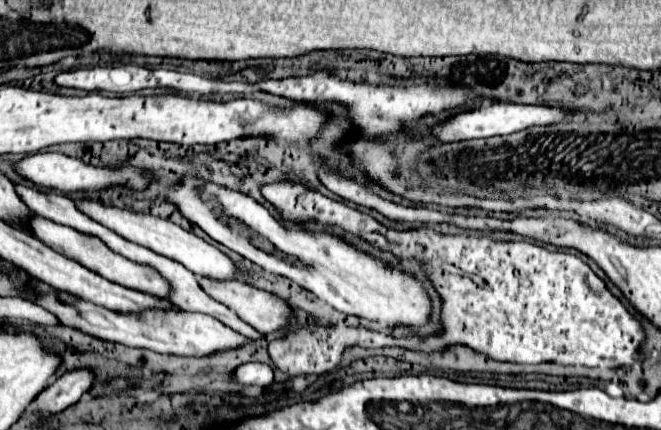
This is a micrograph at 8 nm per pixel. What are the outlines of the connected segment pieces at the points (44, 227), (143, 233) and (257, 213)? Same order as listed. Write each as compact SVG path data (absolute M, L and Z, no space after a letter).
M35 217L31 223L29 223L29 229L31 233L41 239L43 243L49 243L49 247L53 247L55 251L63 253L63 255L69 255L71 259L77 259L77 263L85 265L87 269L103 275L105 279L113 281L113 283L119 283L123 287L129 287L129 289L137 289L137 291L145 291L145 293L151 293L159 299L165 299L167 293L169 293L169 285L165 283L165 279L161 279L161 275L155 275L155 271L151 267L145 267L145 265L137 265L121 255L115 255L113 251L109 251L109 247L105 247L105 243L101 243L97 237L91 237L91 235L81 235L79 231L73 231L65 225L57 225L49 219L43 219L43 217Z
M79 199L75 201L77 207L81 207L81 211L85 211L87 215L91 215L91 219L97 219L101 221L105 227L109 227L111 231L119 233L121 237L137 243L137 245L143 245L155 253L161 253L173 261L179 261L181 265L185 265L191 273L195 275L201 275L201 277L211 277L211 279L235 279L235 265L233 261L221 253L217 247L205 243L203 239L199 239L197 235L193 235L191 231L185 231L181 229L179 225L171 223L171 221L165 221L165 219L159 219L159 217L153 217L153 215L143 215L143 213L131 213L127 209L117 209L117 207L105 207L103 203L99 201L85 201L85 199Z
M185 177L179 185L171 187L167 199L179 207L183 217L197 223L221 245L271 273L293 279L341 313L361 317L377 329L391 325L425 325L429 319L429 297L415 277L353 249L329 231L311 233L299 225L285 229L279 219L253 197L193 177Z

